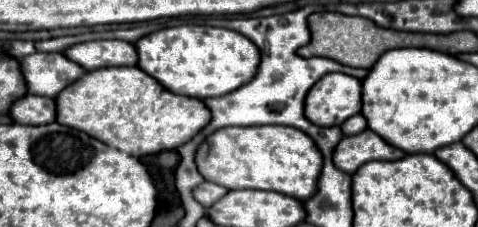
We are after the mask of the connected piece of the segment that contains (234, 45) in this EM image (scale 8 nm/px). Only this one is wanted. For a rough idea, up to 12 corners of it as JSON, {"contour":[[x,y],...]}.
{"contour":[[172,26],[134,46],[140,70],[198,100],[250,82],[258,48],[226,28]]}

